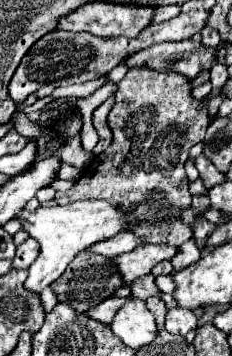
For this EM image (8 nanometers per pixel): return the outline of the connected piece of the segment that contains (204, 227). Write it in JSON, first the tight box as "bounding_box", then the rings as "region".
{"bounding_box":[194,221,214,249],"region":[[[198,221],[198,227],[196,227],[196,231],[194,231],[194,237],[196,237],[196,243],[198,243],[198,247],[200,249],[204,249],[204,241],[206,241],[206,237],[210,235],[214,231],[214,225],[212,223],[208,223],[208,221]]]}

